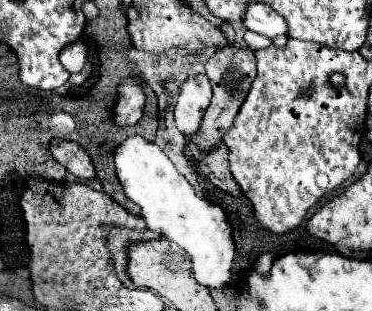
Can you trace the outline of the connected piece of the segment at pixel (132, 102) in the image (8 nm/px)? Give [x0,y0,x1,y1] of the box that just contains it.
[116,84,146,126]

